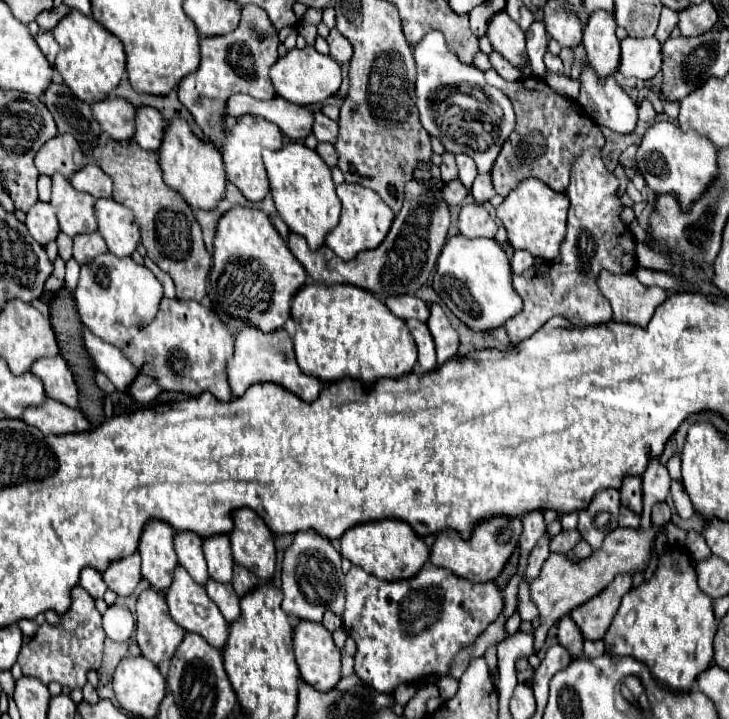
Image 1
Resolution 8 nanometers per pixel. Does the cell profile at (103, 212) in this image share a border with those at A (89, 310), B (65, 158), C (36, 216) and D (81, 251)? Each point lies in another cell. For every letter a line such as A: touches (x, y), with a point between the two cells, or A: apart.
A: touches (118, 256)
B: apart
C: apart
D: touches (103, 240)

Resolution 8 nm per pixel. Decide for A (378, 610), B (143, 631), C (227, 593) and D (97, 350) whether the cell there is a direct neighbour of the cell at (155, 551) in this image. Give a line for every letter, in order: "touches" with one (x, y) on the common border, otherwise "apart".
A: apart
B: touches (157, 589)
C: apart
D: apart

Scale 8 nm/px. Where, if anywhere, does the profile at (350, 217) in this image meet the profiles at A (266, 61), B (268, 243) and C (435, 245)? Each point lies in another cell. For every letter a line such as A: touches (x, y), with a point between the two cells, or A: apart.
A: apart
B: apart
C: touches (362, 250)

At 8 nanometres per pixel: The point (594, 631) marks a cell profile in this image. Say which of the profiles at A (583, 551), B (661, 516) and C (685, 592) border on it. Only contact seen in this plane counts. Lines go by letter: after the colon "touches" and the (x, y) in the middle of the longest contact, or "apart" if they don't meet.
A: apart
B: apart
C: touches (616, 612)

